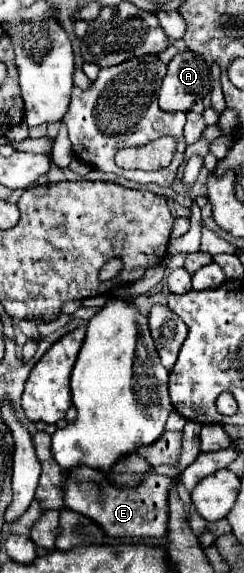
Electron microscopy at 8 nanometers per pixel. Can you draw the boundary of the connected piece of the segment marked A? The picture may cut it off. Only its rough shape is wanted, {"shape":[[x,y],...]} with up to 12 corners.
{"shape":[[181,52],[167,66],[159,108],[189,112],[207,96],[209,64]]}

